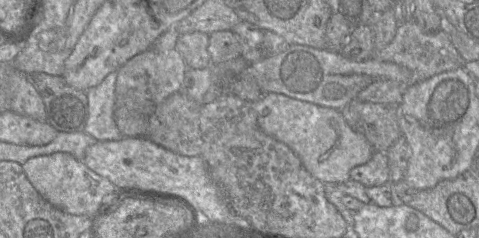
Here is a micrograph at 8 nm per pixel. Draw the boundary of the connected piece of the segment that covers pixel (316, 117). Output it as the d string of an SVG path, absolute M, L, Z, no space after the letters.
M279 93L264 94L253 109L260 129L293 150L305 169L325 185L349 180L351 169L367 163L375 152L364 134L351 128L336 109Z

